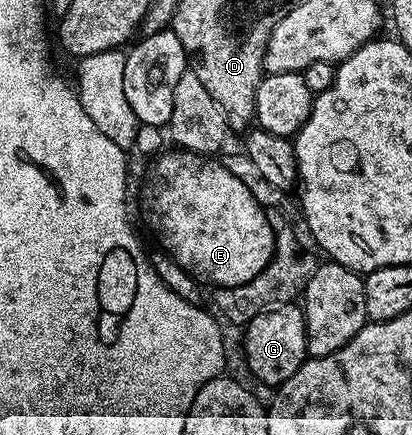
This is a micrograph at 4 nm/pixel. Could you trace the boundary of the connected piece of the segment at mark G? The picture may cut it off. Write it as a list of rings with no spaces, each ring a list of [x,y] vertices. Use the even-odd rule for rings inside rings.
[[[282,303],[270,307],[244,325],[245,364],[249,372],[261,384],[276,386],[287,382],[295,370],[307,359],[307,334],[305,314],[296,303]],[[297,306],[297,308],[296,308]]]

